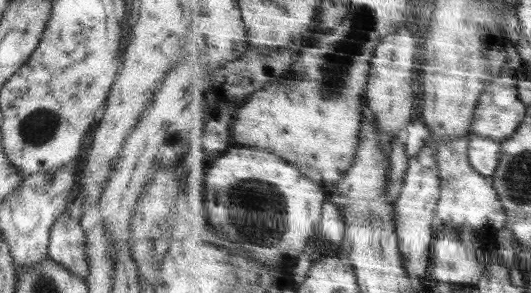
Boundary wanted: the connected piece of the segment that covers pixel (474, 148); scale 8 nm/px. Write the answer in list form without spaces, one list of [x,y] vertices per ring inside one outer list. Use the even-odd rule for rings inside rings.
[[[472,134],[469,155],[471,163],[482,174],[492,178],[503,156],[503,141]]]

